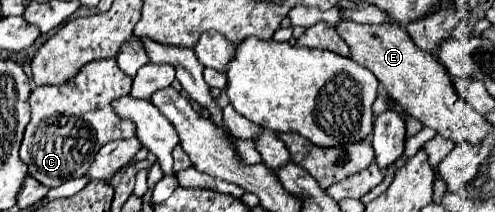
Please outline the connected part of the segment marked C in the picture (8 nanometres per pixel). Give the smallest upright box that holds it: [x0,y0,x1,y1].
[20,59,136,187]

